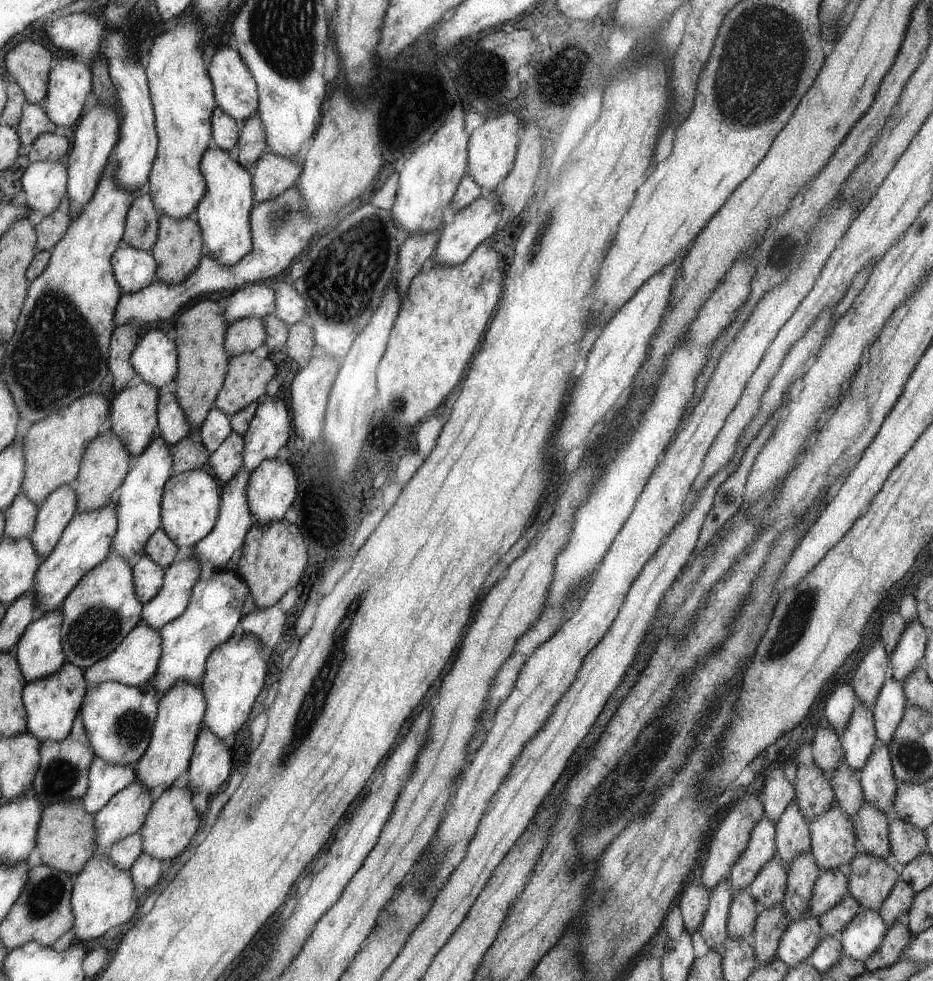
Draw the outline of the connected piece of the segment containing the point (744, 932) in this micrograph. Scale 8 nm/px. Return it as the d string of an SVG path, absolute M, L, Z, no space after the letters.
M748 890L734 892L729 908L727 933L731 939L745 941L754 932L758 915L763 906L749 895Z

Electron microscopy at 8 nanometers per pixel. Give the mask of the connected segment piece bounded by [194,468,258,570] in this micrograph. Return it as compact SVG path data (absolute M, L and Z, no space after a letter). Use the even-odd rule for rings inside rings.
M240 469L222 489L221 514L217 520L217 526L197 544L194 555L198 560L208 562L214 570L223 570L232 558L232 554L245 544L248 532L253 528L253 524L258 522L257 518L250 510L249 500L247 499L247 488L249 486L250 472L248 469Z

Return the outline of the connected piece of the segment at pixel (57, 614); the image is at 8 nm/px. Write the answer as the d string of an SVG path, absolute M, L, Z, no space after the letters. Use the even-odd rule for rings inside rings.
M61 609L40 614L27 627L14 651L27 682L53 675L66 664L64 646L61 644L61 630L64 616Z

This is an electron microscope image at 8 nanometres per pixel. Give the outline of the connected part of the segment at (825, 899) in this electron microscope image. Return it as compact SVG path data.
M845 869L822 871L813 886L809 912L813 917L819 918L848 894L848 877Z

